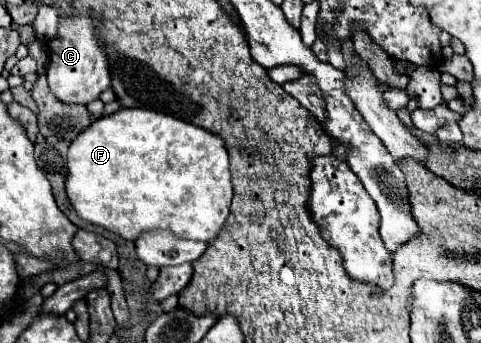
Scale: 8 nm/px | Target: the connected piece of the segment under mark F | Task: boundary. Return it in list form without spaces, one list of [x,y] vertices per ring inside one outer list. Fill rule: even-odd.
[[[119,109],[81,131],[79,139],[73,139],[69,147],[65,187],[67,197],[81,219],[101,225],[125,239],[137,239],[143,231],[163,229],[181,239],[209,243],[223,227],[229,215],[225,209],[229,209],[233,197],[225,139],[153,109]]]

